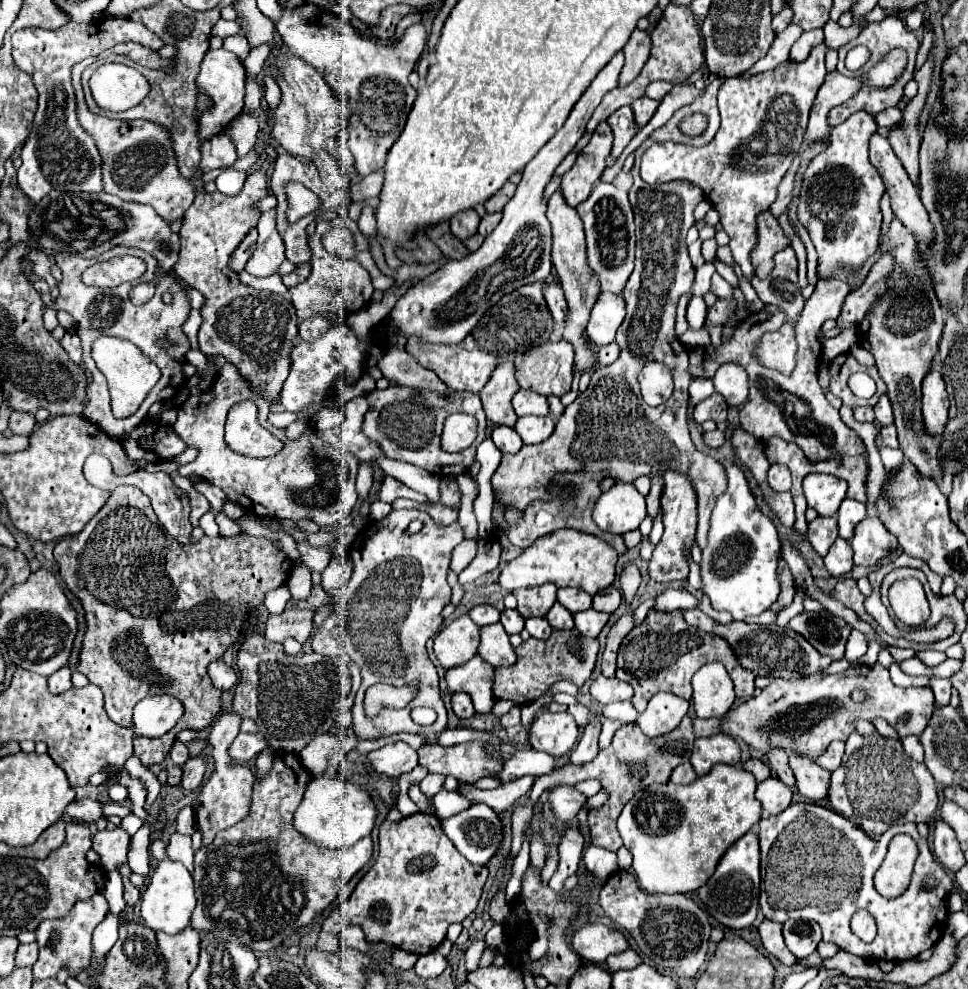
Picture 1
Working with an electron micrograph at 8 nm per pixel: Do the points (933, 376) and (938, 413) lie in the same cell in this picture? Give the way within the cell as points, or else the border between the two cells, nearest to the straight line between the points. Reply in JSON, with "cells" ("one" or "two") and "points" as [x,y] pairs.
{"cells":"one","points":[[934,395]]}

